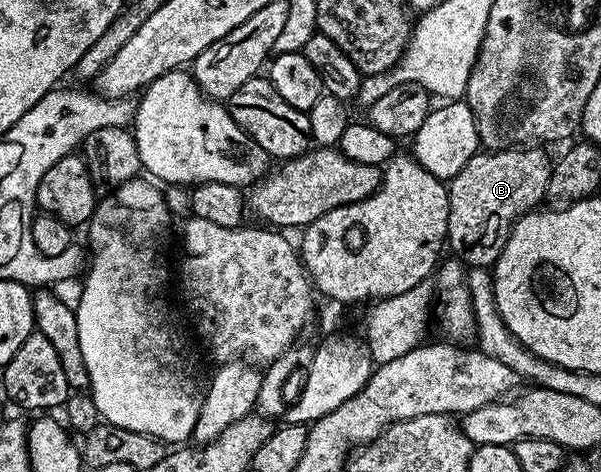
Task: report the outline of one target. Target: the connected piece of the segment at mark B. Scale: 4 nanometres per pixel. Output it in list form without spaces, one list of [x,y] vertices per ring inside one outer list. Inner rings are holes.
[[[519,146],[505,148],[499,152],[478,150],[473,153],[460,174],[453,176],[448,182],[450,209],[448,210],[448,230],[446,238],[448,248],[455,257],[466,265],[467,269],[489,269],[500,258],[504,246],[508,242],[511,230],[514,229],[518,217],[526,212],[535,211],[541,200],[547,199],[548,178],[552,167],[551,157],[546,157],[542,146]]]

